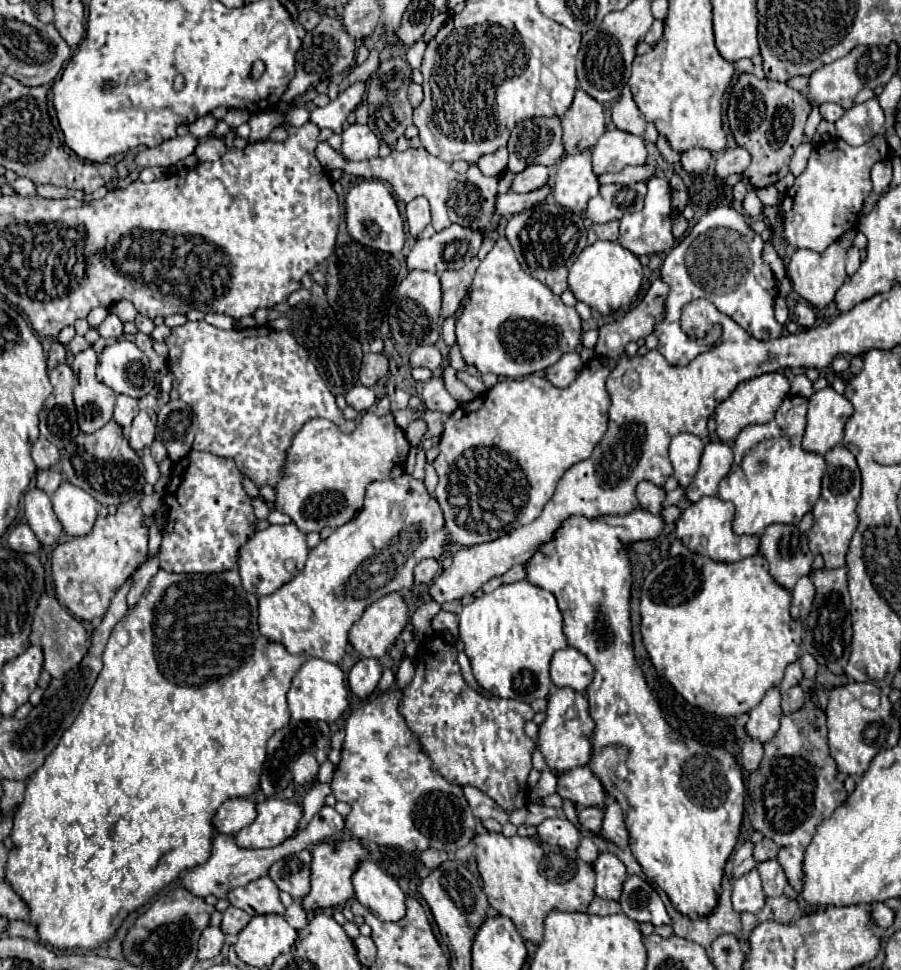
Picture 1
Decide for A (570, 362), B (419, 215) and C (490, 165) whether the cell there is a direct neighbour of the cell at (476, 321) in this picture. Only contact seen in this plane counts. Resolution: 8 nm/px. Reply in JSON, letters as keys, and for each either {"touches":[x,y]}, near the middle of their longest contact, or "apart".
{"A":{"touches":[559,358]},"B":"apart","C":"apart"}

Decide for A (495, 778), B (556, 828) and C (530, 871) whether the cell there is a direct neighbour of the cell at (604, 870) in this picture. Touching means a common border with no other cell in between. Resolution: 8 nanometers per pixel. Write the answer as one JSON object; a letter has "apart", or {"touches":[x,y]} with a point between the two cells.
{"A":"apart","B":"apart","C":{"touches":[595,879]}}

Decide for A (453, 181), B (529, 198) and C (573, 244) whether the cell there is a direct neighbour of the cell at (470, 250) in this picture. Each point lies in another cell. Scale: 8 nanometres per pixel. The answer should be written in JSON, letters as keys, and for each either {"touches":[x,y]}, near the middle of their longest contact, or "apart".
{"A":{"touches":[464,226]},"B":"apart","C":"apart"}

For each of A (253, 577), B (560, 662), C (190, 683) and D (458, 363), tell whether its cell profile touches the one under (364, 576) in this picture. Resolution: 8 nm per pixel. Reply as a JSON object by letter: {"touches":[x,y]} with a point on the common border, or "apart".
{"A":{"touches":[290,579]},"B":"apart","C":{"touches":[274,639]},"D":"apart"}

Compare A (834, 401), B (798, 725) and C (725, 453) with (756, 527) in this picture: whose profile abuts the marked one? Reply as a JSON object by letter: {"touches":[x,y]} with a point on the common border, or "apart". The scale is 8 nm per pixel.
{"A":{"touches":[810,451]},"B":"apart","C":{"touches":[722,479]}}

